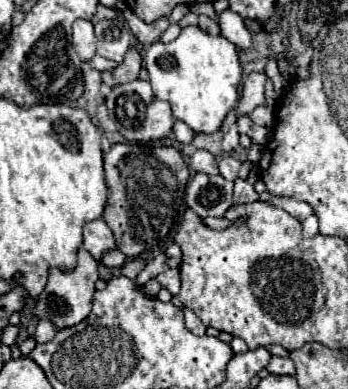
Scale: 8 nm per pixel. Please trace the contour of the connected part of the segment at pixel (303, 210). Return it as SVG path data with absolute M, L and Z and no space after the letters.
M266 191L260 195L260 201L284 209L284 211L290 213L292 217L296 217L298 221L304 221L310 213L314 213L314 211L310 209L310 205L304 203L304 201L296 201L296 199L290 199L290 197L276 197L276 195L270 195L270 193L266 193Z

